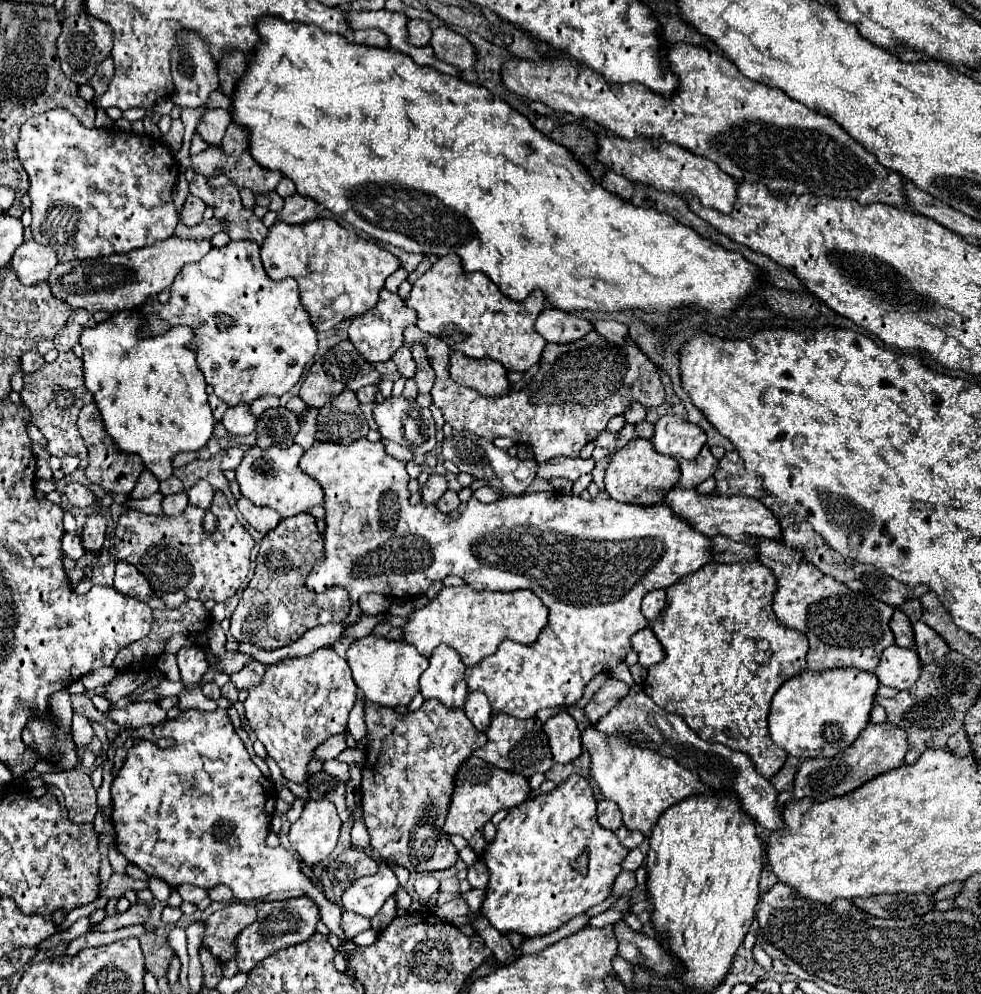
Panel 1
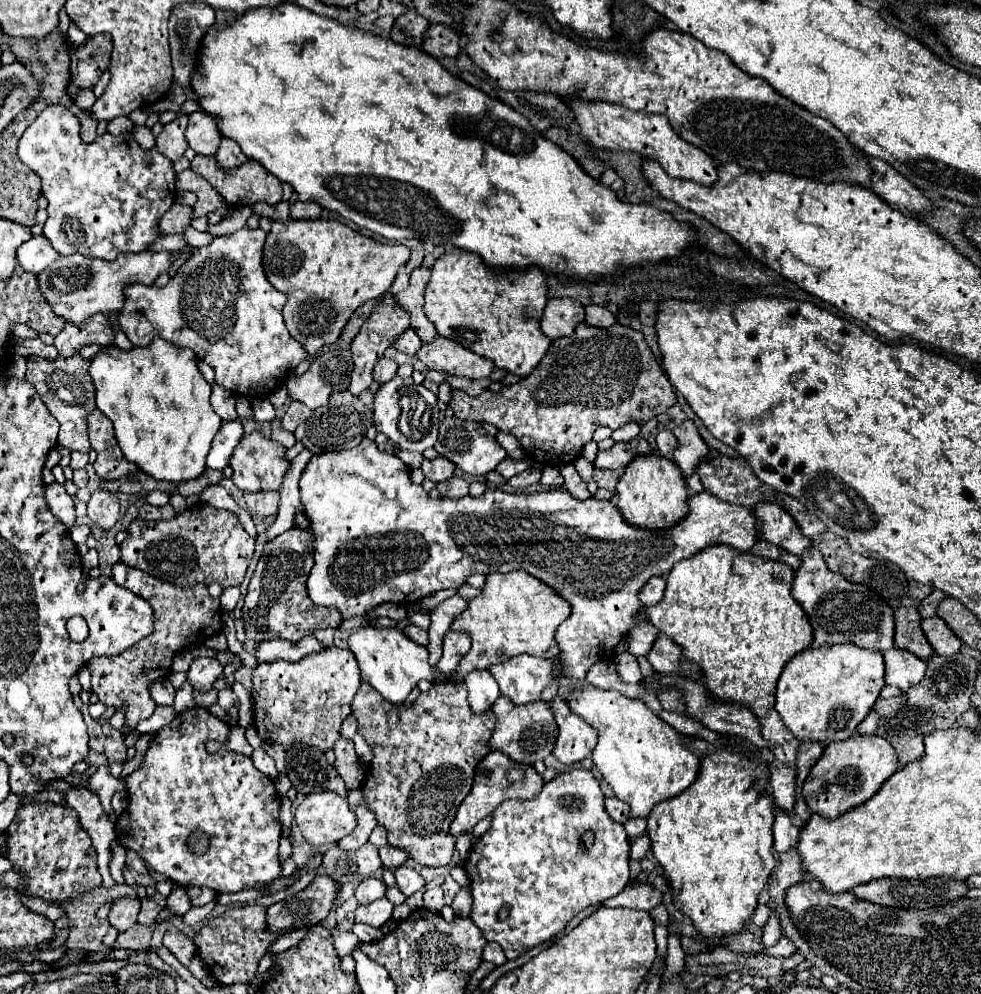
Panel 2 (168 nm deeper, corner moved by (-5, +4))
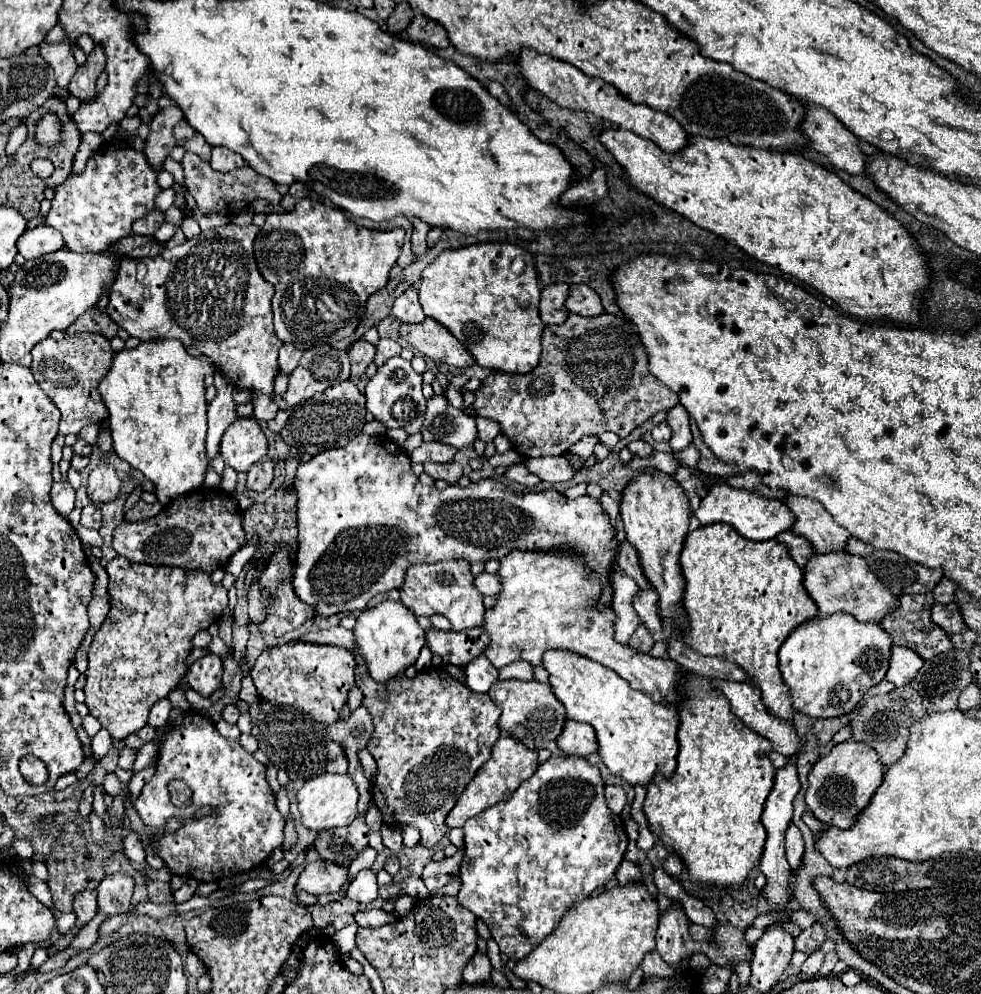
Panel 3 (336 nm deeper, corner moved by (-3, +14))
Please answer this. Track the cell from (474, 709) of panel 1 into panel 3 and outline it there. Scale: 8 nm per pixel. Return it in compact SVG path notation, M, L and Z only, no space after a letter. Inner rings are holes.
M480 655L464 667L464 675L468 689L474 693L488 693L492 683L498 679L498 669L484 655Z

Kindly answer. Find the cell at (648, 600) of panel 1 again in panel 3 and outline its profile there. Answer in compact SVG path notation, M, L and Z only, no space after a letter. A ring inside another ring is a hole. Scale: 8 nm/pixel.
M622 541L622 547L620 547L620 557L618 557L618 567L628 575L632 577L640 589L652 589L650 581L646 579L644 575L644 569L640 565L640 555L638 551L628 543L628 541Z

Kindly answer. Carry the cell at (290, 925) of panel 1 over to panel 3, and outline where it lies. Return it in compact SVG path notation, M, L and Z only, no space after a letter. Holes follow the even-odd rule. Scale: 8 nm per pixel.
M318 859L314 863L308 863L304 867L304 873L300 875L296 889L306 891L310 895L334 895L340 891L340 887L346 881L346 869L340 865L334 865L330 861Z

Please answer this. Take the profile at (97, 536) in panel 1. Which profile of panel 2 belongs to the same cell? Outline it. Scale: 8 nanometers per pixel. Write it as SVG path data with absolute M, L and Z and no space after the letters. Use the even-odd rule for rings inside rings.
M104 489L94 491L88 501L88 517L102 529L114 527L118 521L118 497Z

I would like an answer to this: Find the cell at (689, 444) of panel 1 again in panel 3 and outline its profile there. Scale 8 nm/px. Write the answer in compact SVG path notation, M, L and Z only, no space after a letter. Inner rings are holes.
M662 421L660 425L656 425L654 429L652 429L652 437L654 437L654 441L670 441L670 435L672 435L672 431L670 431L670 427L668 427L668 423L666 421Z

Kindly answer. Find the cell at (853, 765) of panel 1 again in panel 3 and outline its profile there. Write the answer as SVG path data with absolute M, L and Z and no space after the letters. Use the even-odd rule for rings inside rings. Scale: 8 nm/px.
M844 741L836 743L822 755L812 771L808 773L808 791L806 791L806 805L814 813L816 819L820 819L826 825L834 827L850 827L854 823L854 817L870 803L872 795L882 783L884 767L880 765L878 753L860 741Z

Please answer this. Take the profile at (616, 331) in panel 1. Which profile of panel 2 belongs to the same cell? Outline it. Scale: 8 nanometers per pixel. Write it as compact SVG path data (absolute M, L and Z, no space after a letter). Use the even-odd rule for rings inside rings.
M586 305L584 311L586 311L586 319L584 319L586 325L594 325L594 327L602 327L604 329L604 327L612 327L616 323L616 317L604 307Z

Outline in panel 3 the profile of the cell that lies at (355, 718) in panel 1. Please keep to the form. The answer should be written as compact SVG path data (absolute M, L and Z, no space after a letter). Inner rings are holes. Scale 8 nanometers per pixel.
M364 747L364 749L360 749L358 751L360 755L360 763L362 763L362 769L364 769L364 773L366 773L366 777L372 781L374 777L376 777L376 761L374 761L374 757L370 755L370 751Z

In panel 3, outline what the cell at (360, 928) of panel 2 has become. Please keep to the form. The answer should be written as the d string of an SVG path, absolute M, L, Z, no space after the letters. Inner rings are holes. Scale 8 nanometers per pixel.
M350 923L348 927L344 927L342 931L336 931L332 941L334 945L340 949L340 953L350 953L356 945L354 945L354 937L356 937L356 931L358 931L358 925L356 923Z

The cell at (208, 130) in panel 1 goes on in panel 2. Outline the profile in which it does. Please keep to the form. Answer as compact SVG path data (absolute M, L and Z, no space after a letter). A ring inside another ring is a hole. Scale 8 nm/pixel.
M196 111L190 115L188 127L186 127L186 141L196 151L196 155L212 157L218 151L220 139L222 135L216 127L214 117L206 115L204 111Z

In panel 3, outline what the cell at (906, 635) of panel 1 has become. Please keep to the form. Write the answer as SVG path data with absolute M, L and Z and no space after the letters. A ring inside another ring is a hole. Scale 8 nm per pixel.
M922 593L922 595L902 595L900 597L900 607L890 613L888 617L884 617L880 621L880 625L884 627L884 631L888 631L888 635L892 637L894 645L902 645L908 647L912 651L916 651L922 659L932 659L938 653L946 653L948 649L952 649L950 637L932 623L930 619L930 607L934 605L934 597L932 593Z

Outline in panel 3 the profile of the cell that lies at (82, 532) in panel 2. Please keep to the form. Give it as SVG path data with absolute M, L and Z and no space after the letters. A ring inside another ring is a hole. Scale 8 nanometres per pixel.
M86 505L84 509L82 509L82 519L80 519L80 523L84 525L84 527L88 527L88 529L100 529L100 509L98 509L98 505Z

